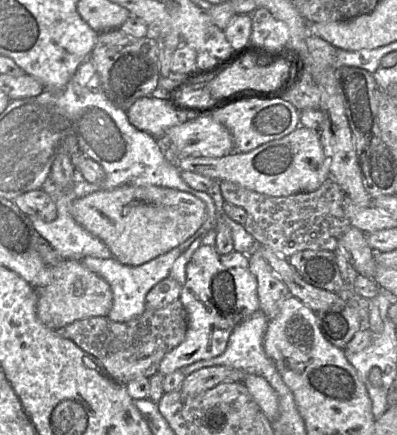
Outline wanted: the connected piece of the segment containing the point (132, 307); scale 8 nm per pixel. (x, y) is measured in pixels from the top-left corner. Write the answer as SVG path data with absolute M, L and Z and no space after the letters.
M201 228L177 247L138 266L125 265L114 258L84 257L82 263L89 270L102 277L111 288L113 303L107 317L115 322L126 322L141 315L145 310L145 298L148 291L162 279L169 276L175 260L200 236Z

